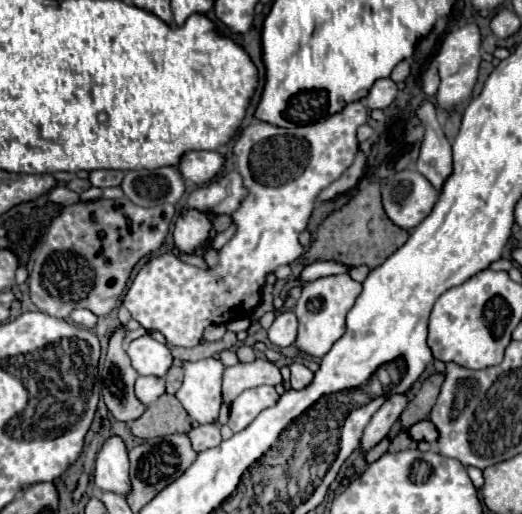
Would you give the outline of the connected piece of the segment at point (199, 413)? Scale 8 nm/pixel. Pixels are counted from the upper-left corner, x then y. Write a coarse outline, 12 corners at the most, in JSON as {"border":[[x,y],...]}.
{"border":[[221,360],[183,362],[175,396],[199,424],[221,408]]}

